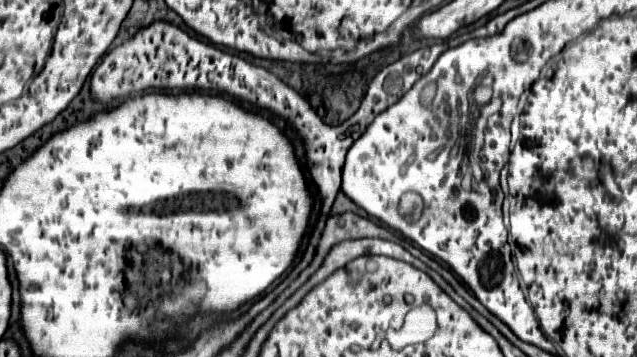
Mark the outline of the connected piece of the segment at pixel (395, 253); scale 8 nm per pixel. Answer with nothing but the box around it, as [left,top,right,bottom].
[275,238,427,320]

